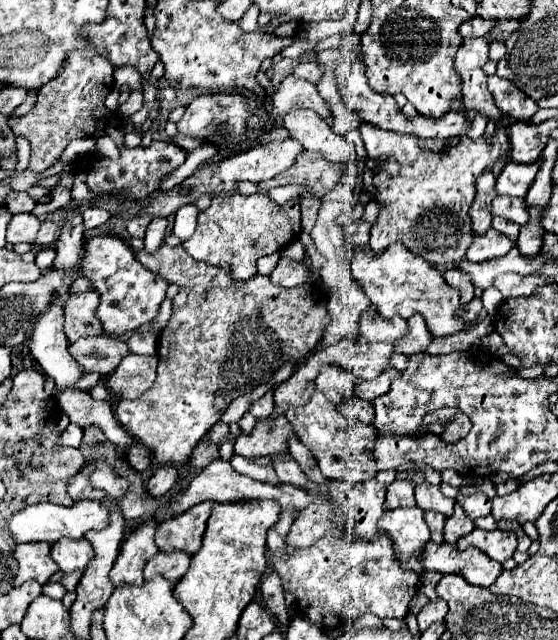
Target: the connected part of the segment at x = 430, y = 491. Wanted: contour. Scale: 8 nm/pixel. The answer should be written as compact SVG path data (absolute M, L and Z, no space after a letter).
M418 484L416 490L414 490L414 498L416 498L416 504L418 508L422 510L434 510L434 512L440 512L444 516L450 516L454 512L454 500L452 498L446 498L438 486L432 486L432 484Z

